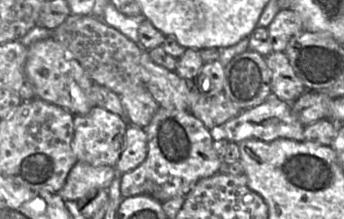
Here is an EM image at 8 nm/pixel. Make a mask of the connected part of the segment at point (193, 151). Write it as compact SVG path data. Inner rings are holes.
M159 107L143 129L147 135L147 156L135 169L119 175L123 198L147 195L163 203L185 196L197 181L219 173L222 159L213 149L211 131L188 110Z

